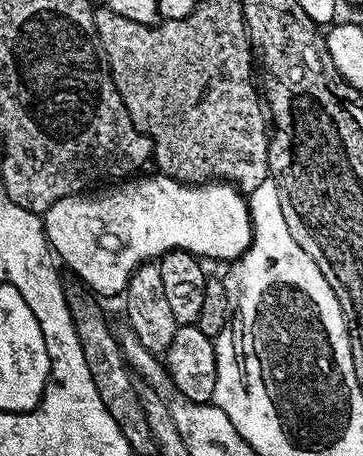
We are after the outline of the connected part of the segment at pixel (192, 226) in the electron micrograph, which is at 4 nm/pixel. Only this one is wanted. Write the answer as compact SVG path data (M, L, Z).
M152 175L146 180L129 178L97 190L102 192L59 198L59 202L55 202L55 206L51 206L43 214L45 238L56 259L58 256L77 275L74 277L98 297L120 297L129 285L131 274L140 264L156 261L166 252L187 251L205 260L236 262L253 240L249 205L246 197L234 185L228 182L210 182L194 186L182 184L180 180L173 180L170 176Z

